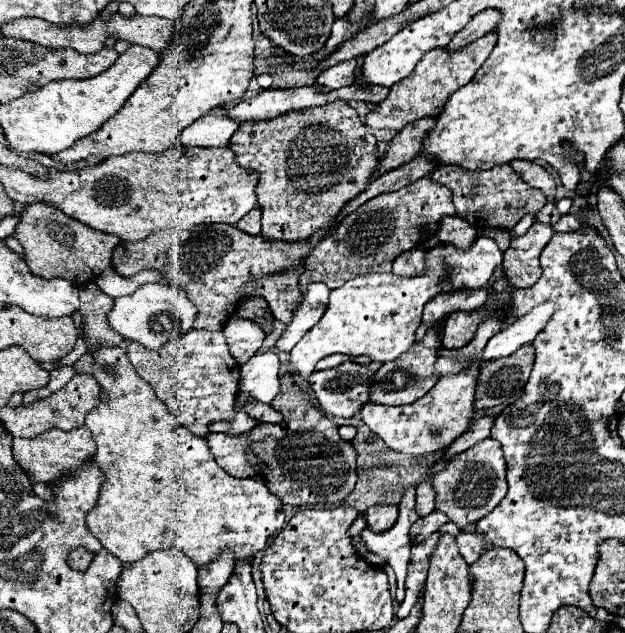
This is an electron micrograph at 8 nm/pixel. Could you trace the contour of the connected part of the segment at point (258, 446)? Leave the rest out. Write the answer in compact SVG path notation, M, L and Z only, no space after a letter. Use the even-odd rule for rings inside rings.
M290 364L280 366L280 384L282 384L280 394L270 404L272 404L272 408L282 410L282 414L288 414L284 420L284 426L258 422L256 428L252 428L250 432L240 434L240 436L208 434L206 440L208 440L208 446L212 448L212 456L220 464L220 468L224 468L224 472L228 472L230 476L236 476L236 478L262 476L268 490L274 496L278 496L282 500L282 504L298 506L298 508L302 508L302 506L334 506L334 504L342 502L356 484L356 450L352 448L350 442L346 442L338 436L338 428L334 426L334 422L320 412L320 408L314 404L312 396L298 384ZM248 452L252 452L256 456L256 462L248 462L248 458L246 458ZM260 464L266 466L266 470L262 474L258 468Z

